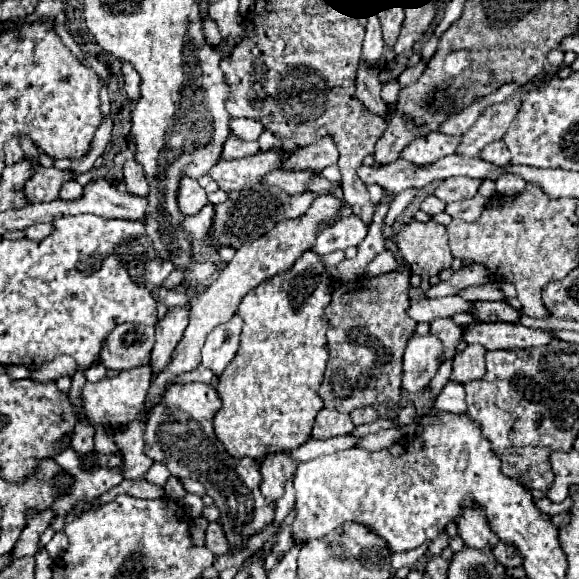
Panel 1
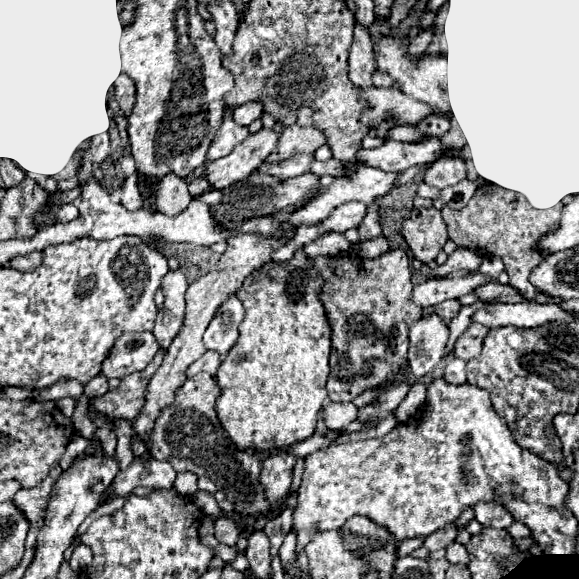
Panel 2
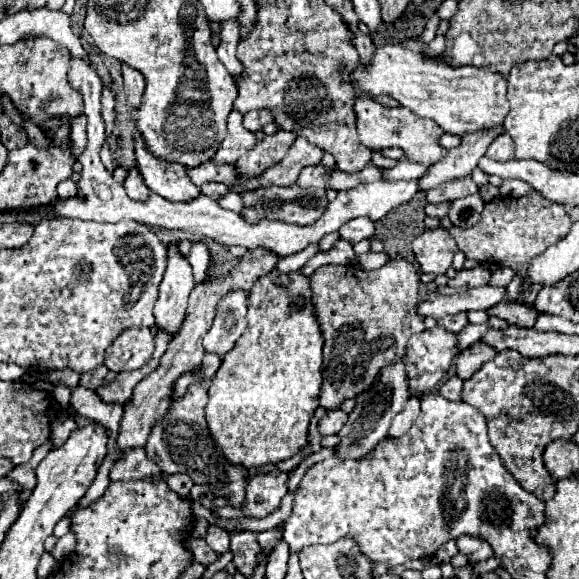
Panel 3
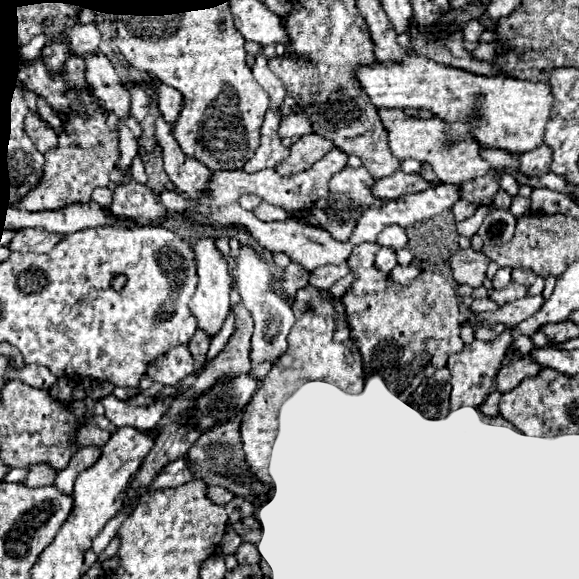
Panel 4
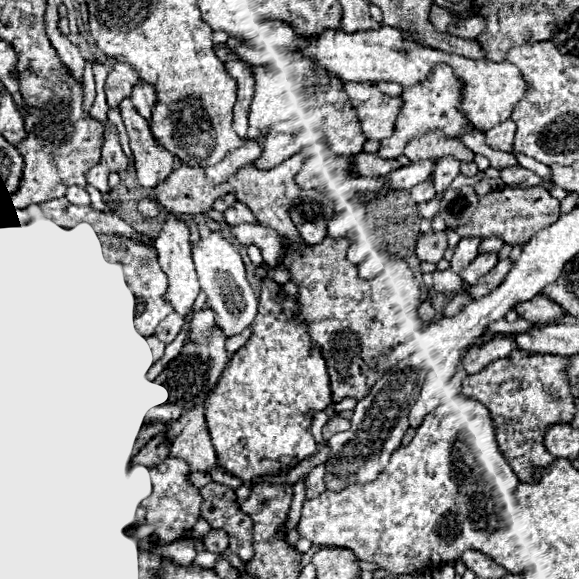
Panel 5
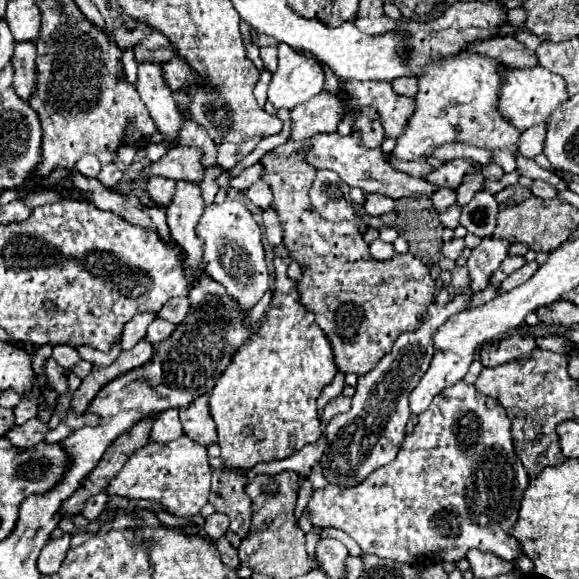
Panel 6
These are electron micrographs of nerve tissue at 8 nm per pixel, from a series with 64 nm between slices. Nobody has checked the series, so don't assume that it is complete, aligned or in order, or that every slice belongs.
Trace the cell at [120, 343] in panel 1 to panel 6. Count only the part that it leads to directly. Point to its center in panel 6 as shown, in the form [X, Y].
[160, 329]

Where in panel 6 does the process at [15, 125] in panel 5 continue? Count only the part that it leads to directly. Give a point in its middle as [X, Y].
[26, 73]

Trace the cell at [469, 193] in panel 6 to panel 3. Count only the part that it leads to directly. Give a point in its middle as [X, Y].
[461, 162]

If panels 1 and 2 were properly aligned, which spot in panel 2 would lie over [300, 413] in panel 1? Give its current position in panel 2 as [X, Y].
[307, 403]

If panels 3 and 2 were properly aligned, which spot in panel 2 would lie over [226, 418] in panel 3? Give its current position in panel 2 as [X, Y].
[232, 406]

